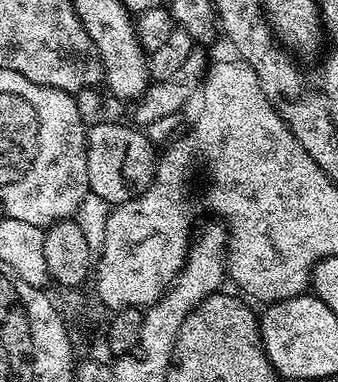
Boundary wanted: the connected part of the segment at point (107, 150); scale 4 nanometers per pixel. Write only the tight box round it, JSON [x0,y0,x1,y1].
[86,123,158,206]

